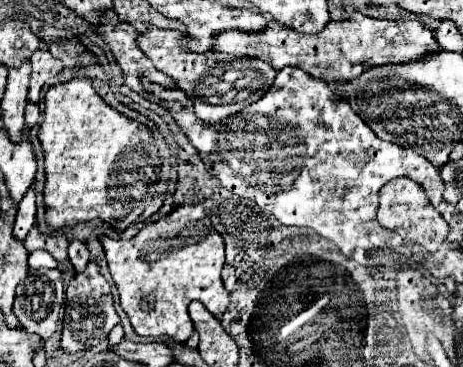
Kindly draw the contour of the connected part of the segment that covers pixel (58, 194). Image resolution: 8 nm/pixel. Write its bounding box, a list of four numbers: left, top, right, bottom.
[39,78,161,232]

